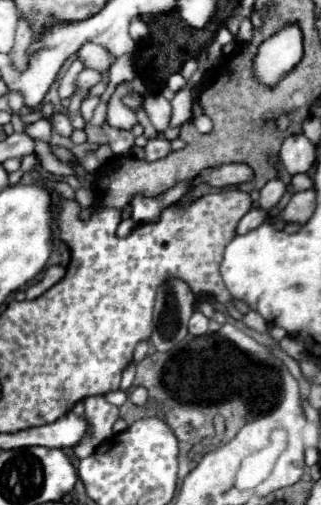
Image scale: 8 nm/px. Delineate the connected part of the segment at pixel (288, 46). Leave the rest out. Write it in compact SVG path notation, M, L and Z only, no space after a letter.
M295 25L285 27L265 43L253 61L255 77L265 85L275 85L287 71L291 71L303 57L301 31Z

